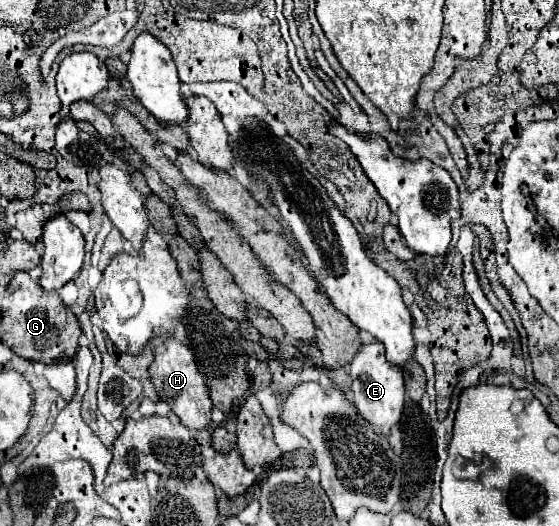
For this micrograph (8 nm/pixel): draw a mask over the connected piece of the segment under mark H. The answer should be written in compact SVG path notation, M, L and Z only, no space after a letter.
M168 338L168 342L158 346L154 350L154 362L150 364L148 372L150 372L150 380L152 380L160 400L172 408L172 412L180 418L180 422L186 428L198 430L198 428L208 426L210 408L212 408L212 402L208 398L208 388L206 388L204 378L200 376L196 364L194 364L192 352L182 342Z

